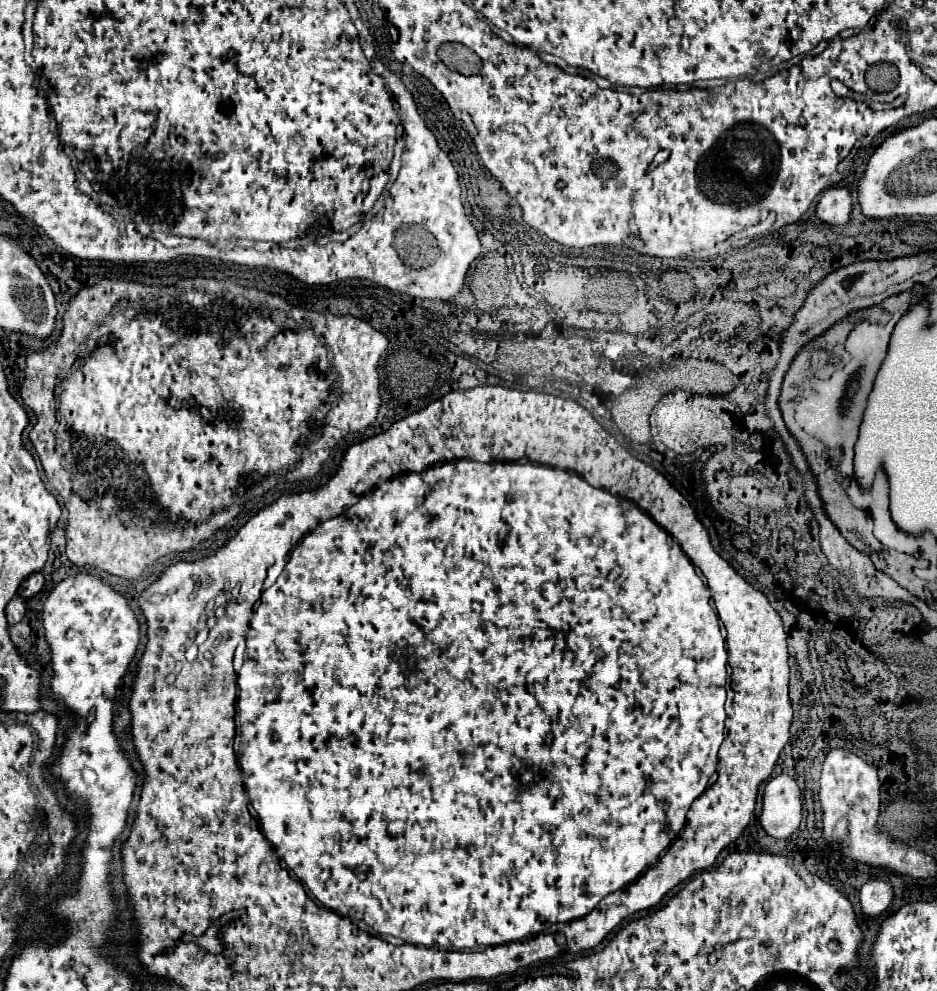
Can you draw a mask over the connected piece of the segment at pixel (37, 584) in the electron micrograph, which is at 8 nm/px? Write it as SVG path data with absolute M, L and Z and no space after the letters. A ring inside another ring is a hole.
M33 572L29 578L25 578L25 580L23 580L23 584L19 586L17 594L19 594L19 596L23 596L23 598L27 600L27 598L35 596L41 588L43 588L43 574L41 574L41 572Z

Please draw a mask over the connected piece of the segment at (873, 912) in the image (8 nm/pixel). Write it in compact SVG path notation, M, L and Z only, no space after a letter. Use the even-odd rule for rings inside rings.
M869 880L859 890L861 908L869 916L879 916L885 912L893 900L893 888L885 880Z

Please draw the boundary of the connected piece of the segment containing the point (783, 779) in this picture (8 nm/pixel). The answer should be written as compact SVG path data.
M789 774L771 778L763 794L761 826L773 838L789 838L801 824L801 788Z

